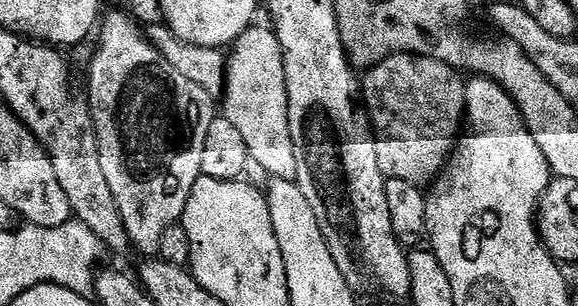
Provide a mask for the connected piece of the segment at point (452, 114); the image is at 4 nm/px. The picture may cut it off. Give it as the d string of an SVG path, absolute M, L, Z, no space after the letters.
M417 53L383 57L365 77L360 93L374 131L380 171L387 179L429 186L445 169L460 133L458 124L461 126L464 121L466 86L463 78L443 61L419 57Z

